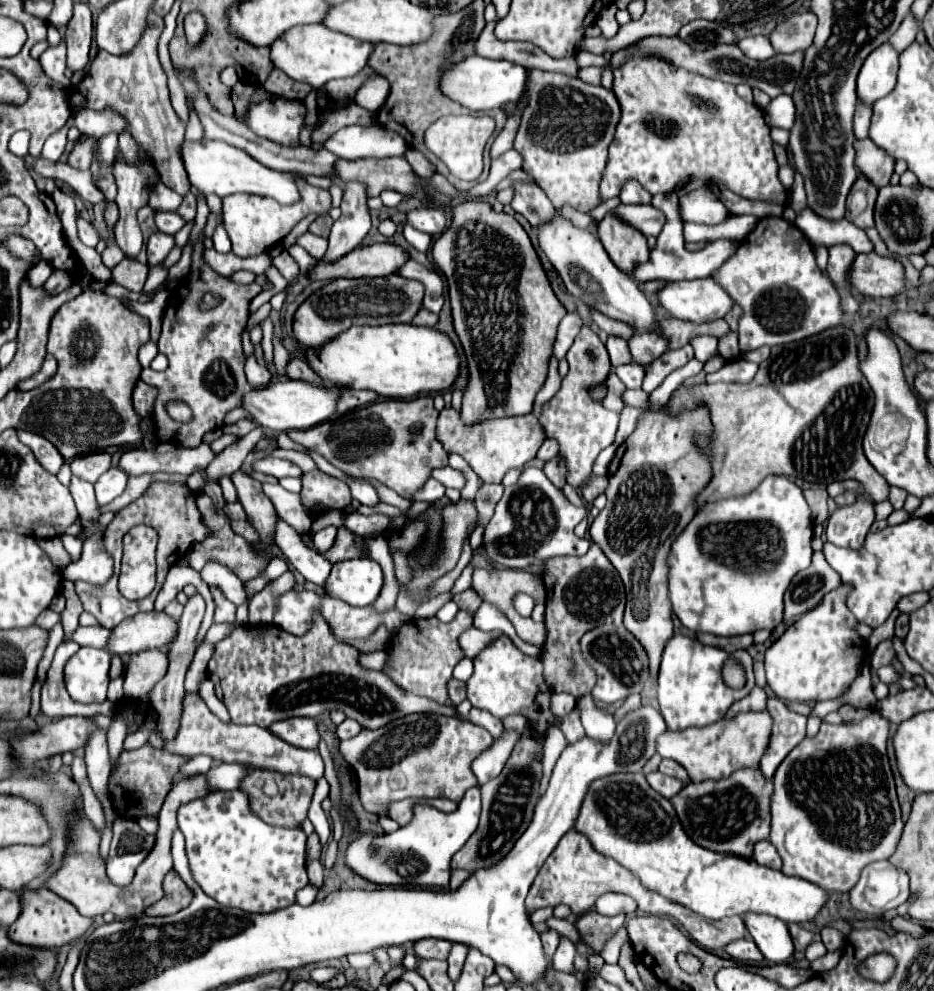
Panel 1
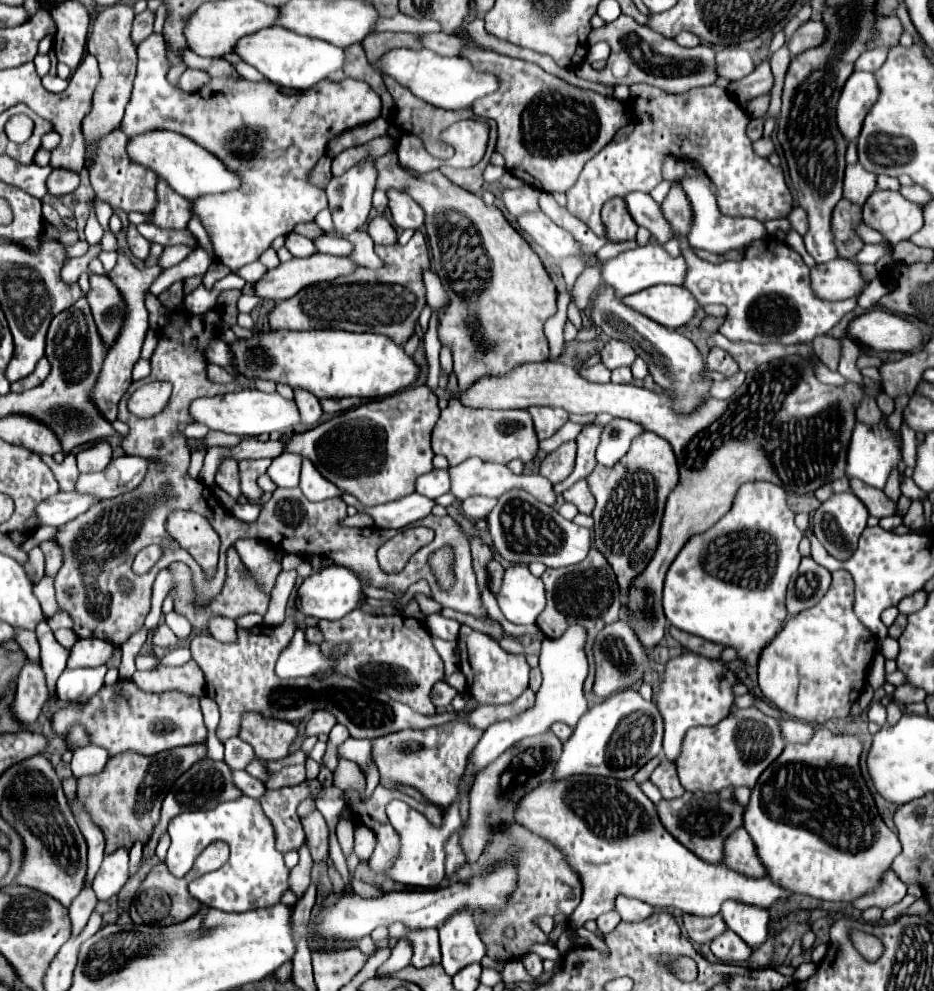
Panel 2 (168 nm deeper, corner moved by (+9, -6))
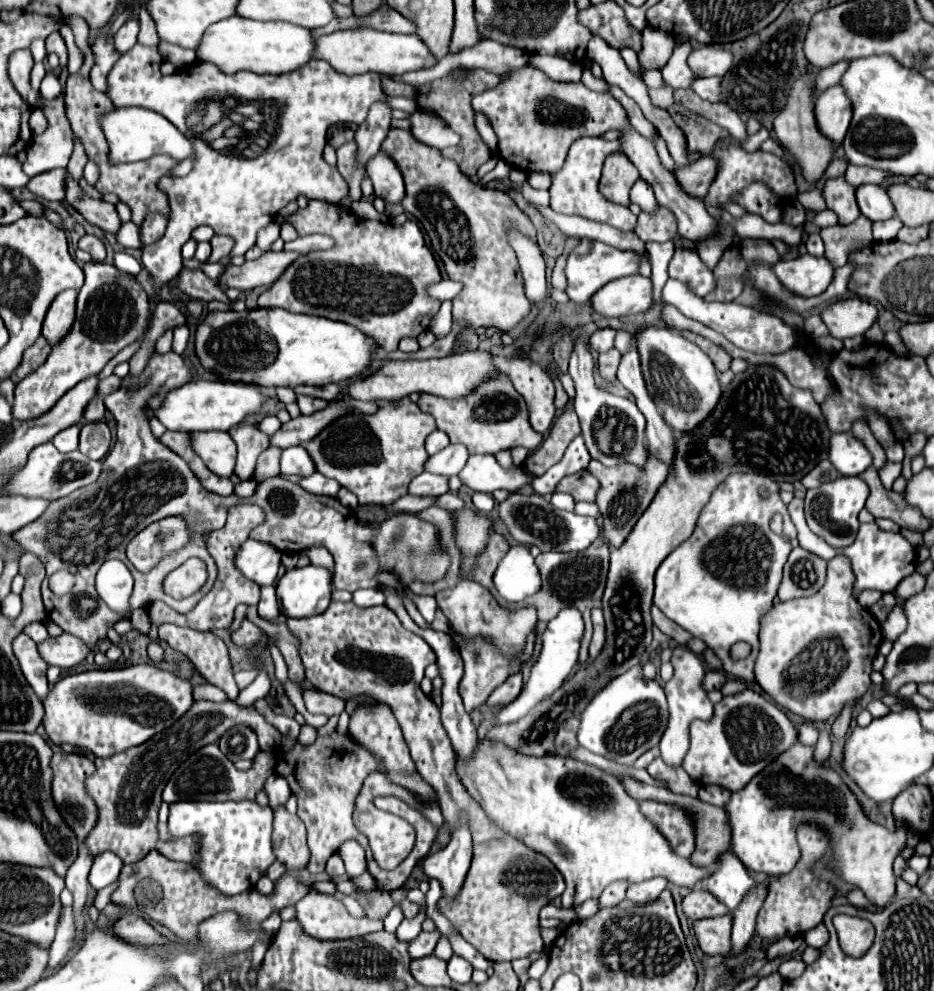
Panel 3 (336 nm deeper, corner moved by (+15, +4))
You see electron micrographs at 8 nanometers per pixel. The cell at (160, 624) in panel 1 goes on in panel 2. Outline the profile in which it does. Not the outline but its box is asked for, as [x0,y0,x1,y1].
[66,639,114,669]

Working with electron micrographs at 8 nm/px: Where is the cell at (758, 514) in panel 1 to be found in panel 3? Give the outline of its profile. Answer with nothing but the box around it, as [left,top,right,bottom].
[654,475,796,683]

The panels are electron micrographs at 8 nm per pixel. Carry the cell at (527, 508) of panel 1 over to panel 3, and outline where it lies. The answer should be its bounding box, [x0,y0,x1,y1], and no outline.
[498,491,598,551]

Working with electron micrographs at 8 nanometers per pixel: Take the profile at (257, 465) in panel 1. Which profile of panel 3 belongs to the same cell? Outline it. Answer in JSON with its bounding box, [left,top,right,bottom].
[280,447,314,477]

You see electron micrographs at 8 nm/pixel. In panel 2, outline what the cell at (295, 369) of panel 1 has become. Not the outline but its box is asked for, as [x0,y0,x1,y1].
[294,389,322,427]

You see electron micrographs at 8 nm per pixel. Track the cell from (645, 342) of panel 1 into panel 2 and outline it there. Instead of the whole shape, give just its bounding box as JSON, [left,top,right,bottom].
[600,339,636,369]

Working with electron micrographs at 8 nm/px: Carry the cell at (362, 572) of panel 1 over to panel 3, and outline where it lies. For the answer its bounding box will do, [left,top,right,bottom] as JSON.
[276,565,332,617]

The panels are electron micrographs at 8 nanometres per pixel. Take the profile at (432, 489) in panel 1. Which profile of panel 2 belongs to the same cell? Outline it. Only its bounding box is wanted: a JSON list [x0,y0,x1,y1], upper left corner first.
[416,469,450,499]

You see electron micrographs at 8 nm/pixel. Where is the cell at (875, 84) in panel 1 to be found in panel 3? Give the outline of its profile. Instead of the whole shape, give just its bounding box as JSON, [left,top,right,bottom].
[816,85,852,143]

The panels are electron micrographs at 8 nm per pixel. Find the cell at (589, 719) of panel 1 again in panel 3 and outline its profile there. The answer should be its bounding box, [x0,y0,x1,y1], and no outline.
[496,609,584,727]

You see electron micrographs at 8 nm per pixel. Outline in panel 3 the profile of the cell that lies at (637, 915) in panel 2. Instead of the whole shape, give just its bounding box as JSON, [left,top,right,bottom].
[626,877,668,905]

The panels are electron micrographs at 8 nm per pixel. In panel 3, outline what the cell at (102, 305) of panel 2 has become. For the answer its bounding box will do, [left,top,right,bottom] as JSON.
[12,263,148,421]

